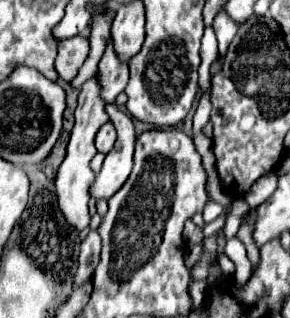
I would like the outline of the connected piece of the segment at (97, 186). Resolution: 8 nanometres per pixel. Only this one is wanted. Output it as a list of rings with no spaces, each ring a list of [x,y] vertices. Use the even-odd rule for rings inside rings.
[[[108,103],[106,113],[116,129],[117,139],[114,149],[106,155],[100,173],[90,185],[90,197],[94,199],[110,199],[124,185],[132,171],[132,153],[136,147],[131,116],[122,113],[116,103]]]

